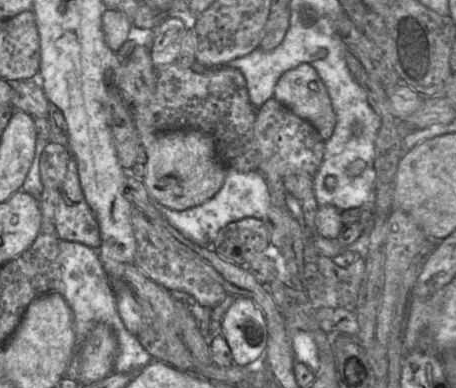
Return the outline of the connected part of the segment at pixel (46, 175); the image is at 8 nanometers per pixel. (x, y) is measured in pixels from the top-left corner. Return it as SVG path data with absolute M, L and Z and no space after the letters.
M48 142L40 160L40 174L44 187L61 189L69 159L70 151L60 144Z

